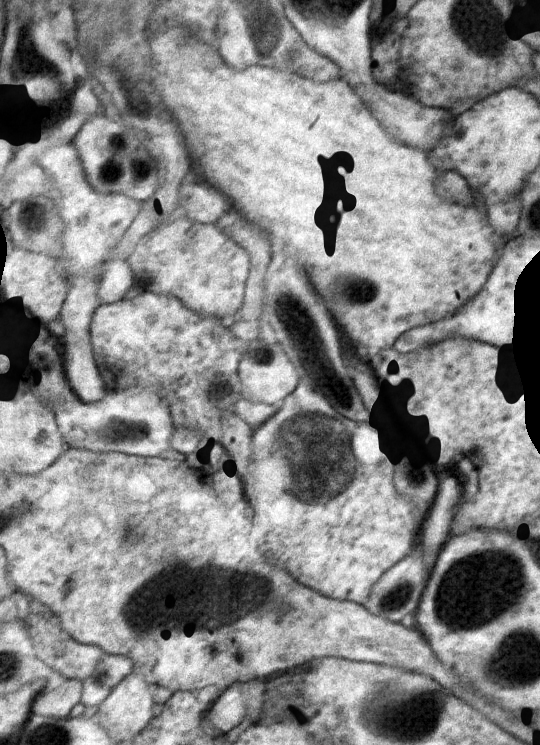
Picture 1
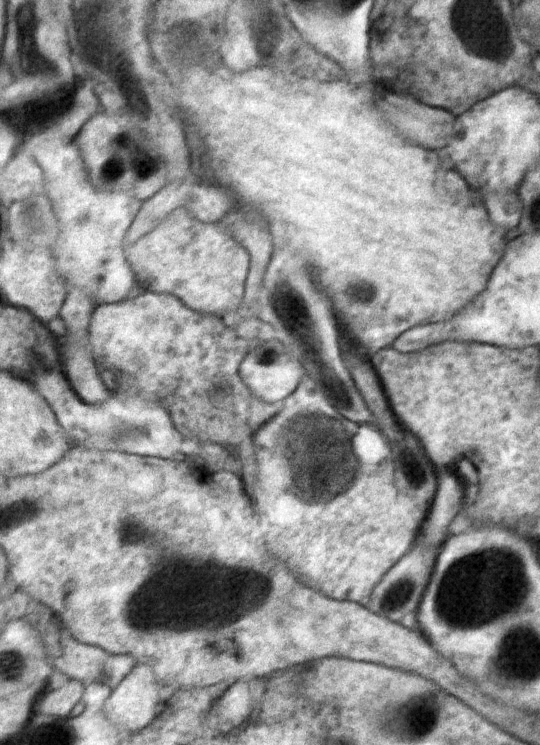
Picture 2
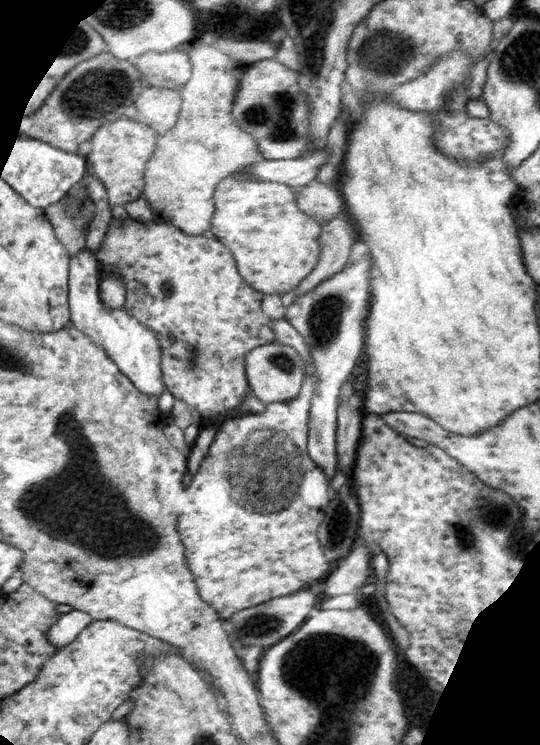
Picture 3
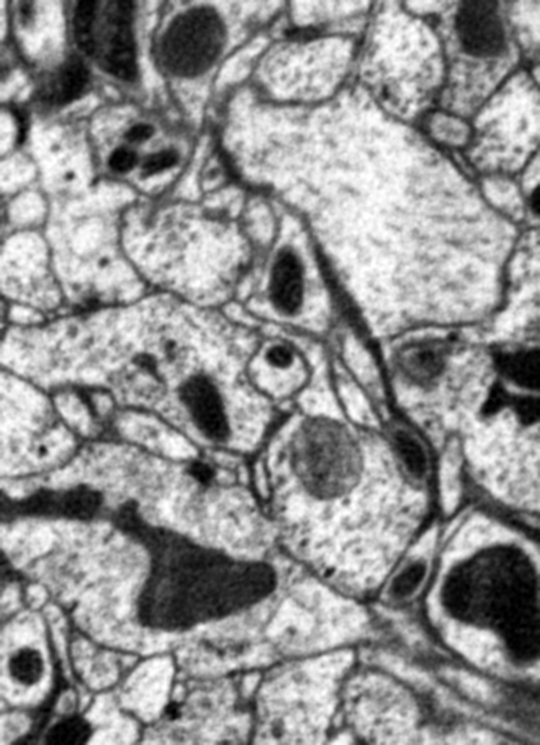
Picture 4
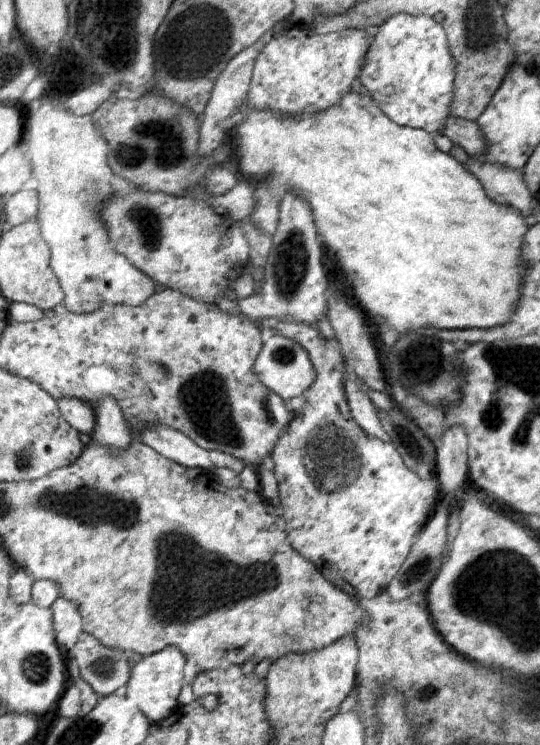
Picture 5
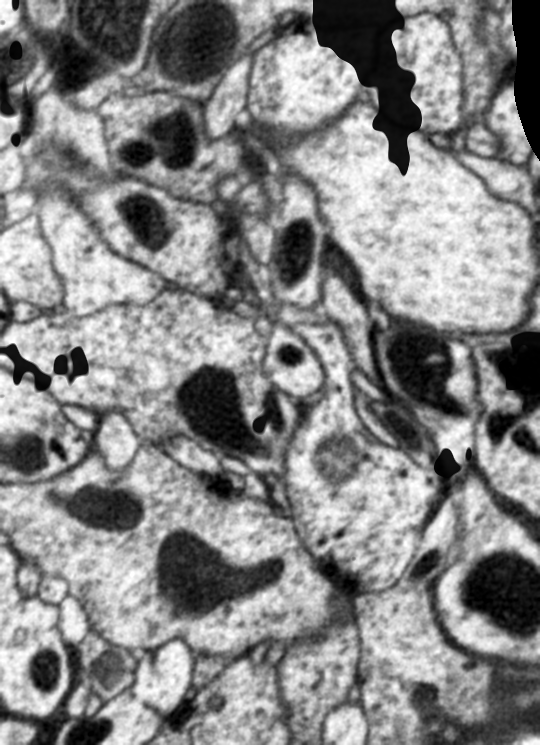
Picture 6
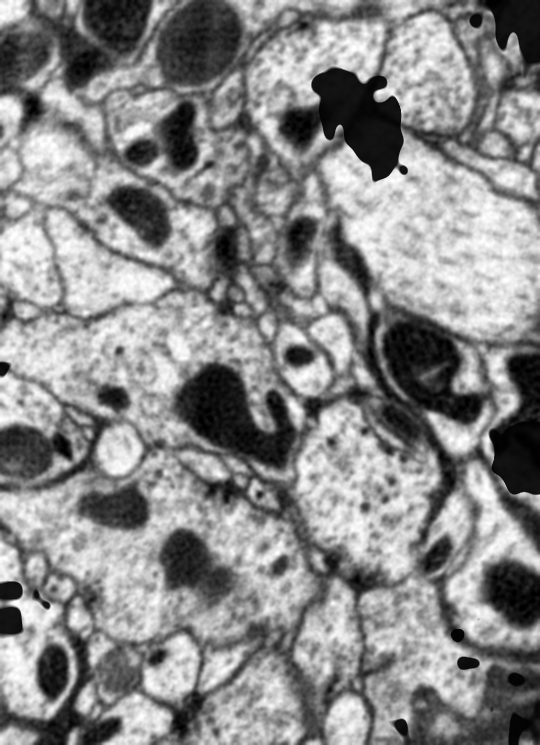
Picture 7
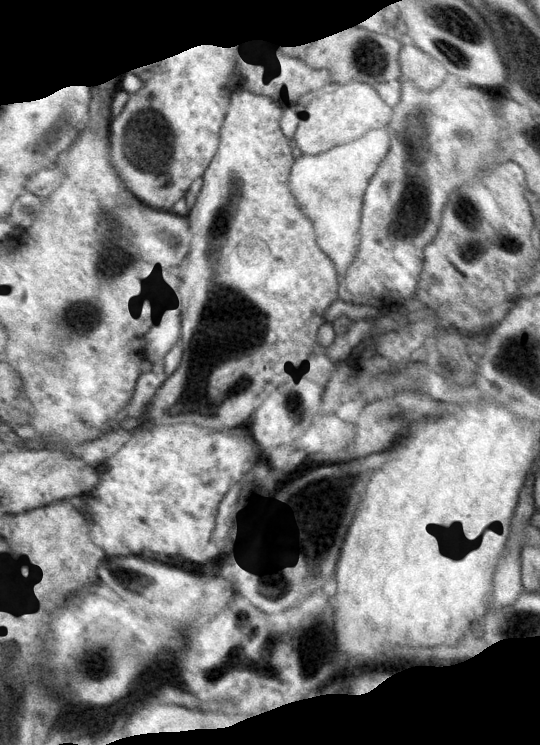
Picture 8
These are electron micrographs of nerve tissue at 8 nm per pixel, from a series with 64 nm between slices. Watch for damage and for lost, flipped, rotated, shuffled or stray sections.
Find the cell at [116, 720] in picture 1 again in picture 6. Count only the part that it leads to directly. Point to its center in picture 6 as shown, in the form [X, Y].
[164, 676]

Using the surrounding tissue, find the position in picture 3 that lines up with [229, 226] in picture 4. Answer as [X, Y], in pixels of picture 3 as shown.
[317, 228]

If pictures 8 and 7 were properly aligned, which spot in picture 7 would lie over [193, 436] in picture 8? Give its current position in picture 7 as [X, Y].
[319, 460]

